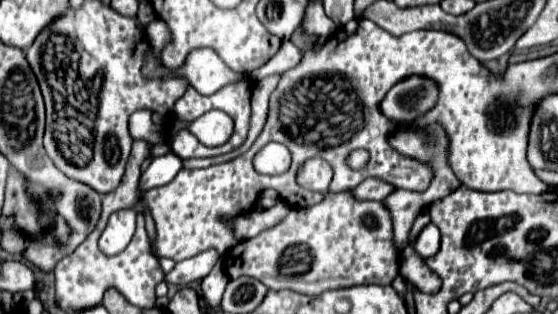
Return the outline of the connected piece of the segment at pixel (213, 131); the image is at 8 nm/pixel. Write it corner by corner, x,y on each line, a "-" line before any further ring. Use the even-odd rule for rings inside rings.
211,110
203,114
194,122
174,122
169,132
176,134
186,128
191,131
202,144
208,147
216,147
224,144
232,135
234,122
230,116
219,110

